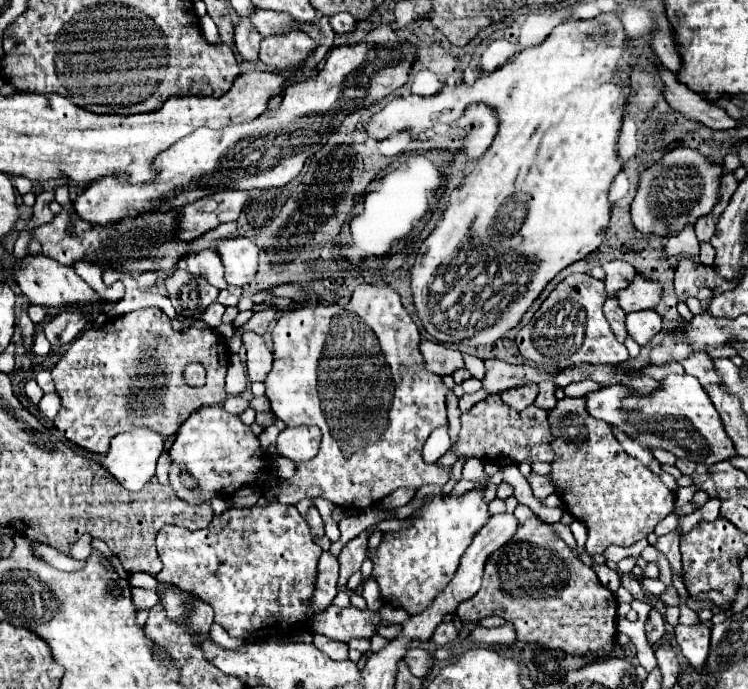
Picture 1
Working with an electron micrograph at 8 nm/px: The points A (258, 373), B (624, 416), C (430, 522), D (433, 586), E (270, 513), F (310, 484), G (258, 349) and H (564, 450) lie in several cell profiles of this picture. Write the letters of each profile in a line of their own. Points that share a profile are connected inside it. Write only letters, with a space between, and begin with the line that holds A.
A G
B
C D
E
F
H

